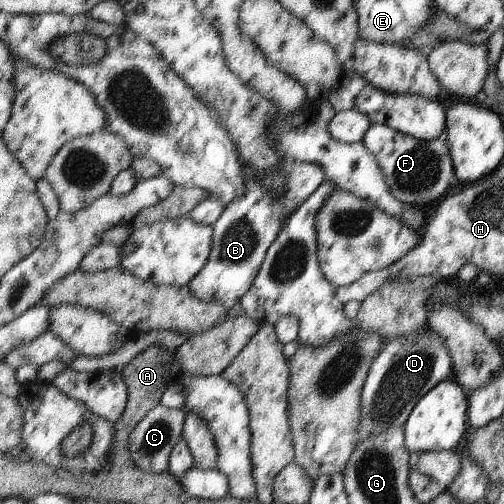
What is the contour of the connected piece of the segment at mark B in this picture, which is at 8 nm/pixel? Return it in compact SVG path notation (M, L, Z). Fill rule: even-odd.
M286 161L280 164L280 172L283 174L281 179L285 180L285 184L280 189L272 189L271 184L255 174L255 169L249 163L242 166L245 191L225 206L213 224L214 242L211 244L210 258L206 266L186 285L200 301L222 303L228 309L234 307L251 290L260 267L266 262L267 252L286 225L286 220L327 178L327 173L319 164Z

